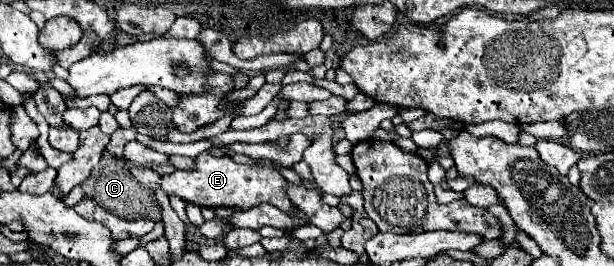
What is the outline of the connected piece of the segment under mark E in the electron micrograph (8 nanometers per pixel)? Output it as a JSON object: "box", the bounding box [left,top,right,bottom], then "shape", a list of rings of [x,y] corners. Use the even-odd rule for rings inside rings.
{"box":[161,151,297,215],"shape":[[[207,151],[195,159],[195,171],[173,171],[171,175],[161,177],[161,189],[167,197],[177,195],[185,203],[193,203],[199,207],[237,207],[237,209],[251,209],[259,203],[271,203],[281,207],[283,213],[297,215],[291,201],[287,199],[283,187],[287,181],[281,177],[279,171],[267,167],[247,167],[235,163],[231,157],[213,157]]]}

